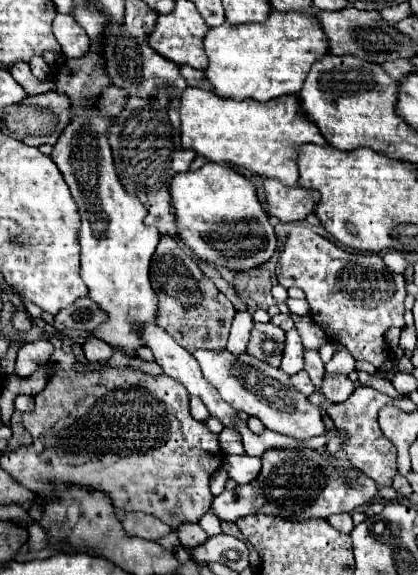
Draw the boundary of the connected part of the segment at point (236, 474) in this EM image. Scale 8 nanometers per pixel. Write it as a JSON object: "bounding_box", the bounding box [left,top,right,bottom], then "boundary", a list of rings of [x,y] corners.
{"bounding_box":[223,456,261,484],"boundary":[[[225,456],[223,460],[223,470],[233,478],[237,484],[247,484],[257,478],[261,472],[261,460],[253,456]]]}

